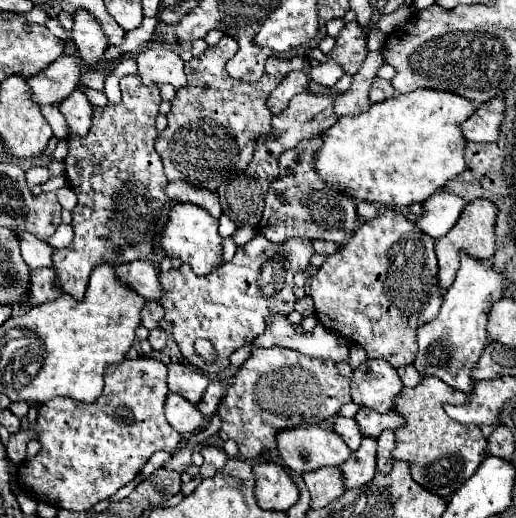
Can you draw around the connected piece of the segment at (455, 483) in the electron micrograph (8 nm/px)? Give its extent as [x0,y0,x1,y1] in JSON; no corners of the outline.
[392,377,486,499]

